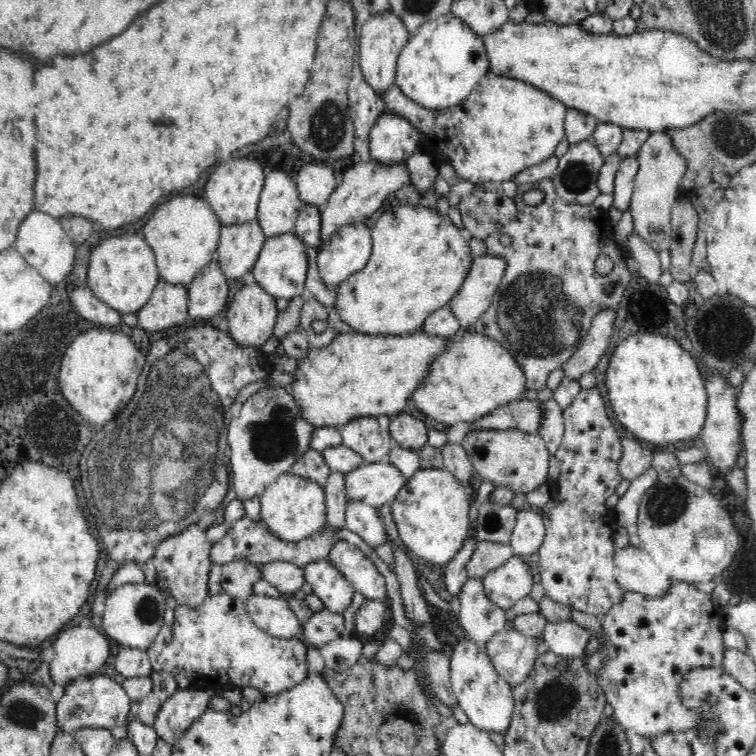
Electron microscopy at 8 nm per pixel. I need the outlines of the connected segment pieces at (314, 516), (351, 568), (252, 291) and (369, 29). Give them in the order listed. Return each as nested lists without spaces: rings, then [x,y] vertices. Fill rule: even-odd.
[[[284,473],[269,484],[259,498],[260,521],[278,540],[298,542],[310,538],[327,524],[324,489],[313,480]]]
[[[338,540],[331,545],[326,559],[345,576],[355,592],[360,592],[366,599],[388,601],[384,576],[360,548]]]
[[[256,284],[242,286],[233,297],[226,318],[228,332],[241,348],[261,348],[273,336],[279,316],[276,298]]]
[[[390,8],[381,13],[371,13],[370,18],[361,27],[360,40],[358,42],[359,63],[366,82],[376,91],[376,94],[390,88],[395,83],[395,68],[398,55],[410,37],[409,29],[404,21],[393,13]]]

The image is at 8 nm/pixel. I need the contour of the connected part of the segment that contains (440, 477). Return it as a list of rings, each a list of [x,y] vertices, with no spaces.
[[[418,469],[390,504],[402,544],[428,564],[445,565],[463,547],[468,537],[468,492],[446,469]]]

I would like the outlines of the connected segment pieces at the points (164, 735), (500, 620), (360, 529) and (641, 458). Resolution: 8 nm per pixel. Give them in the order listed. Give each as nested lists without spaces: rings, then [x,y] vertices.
[[[195,689],[174,692],[155,717],[157,737],[173,745],[206,712],[212,696],[213,692]]]
[[[468,578],[458,599],[459,624],[464,627],[467,638],[485,646],[492,636],[508,627],[505,610],[485,595],[481,578]]]
[[[354,500],[346,504],[345,526],[356,532],[368,546],[376,548],[388,542],[384,523],[378,517],[376,507]]]
[[[622,440],[621,451],[619,461],[615,464],[622,479],[634,480],[651,467],[654,452],[640,446],[638,440]]]

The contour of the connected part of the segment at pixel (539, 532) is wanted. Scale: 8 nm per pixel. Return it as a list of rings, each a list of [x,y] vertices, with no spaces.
[[[518,510],[509,544],[514,555],[531,555],[538,551],[545,535],[542,515],[533,510]]]

